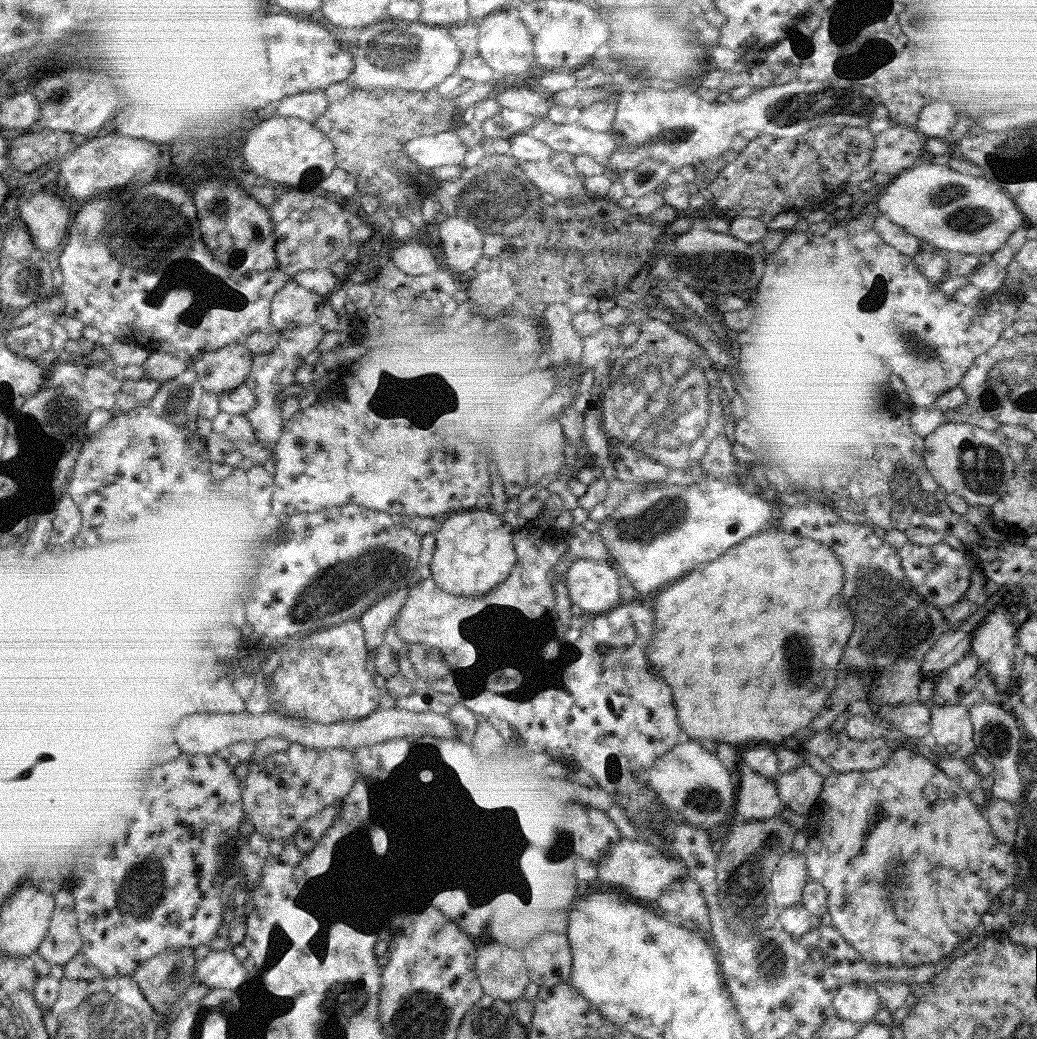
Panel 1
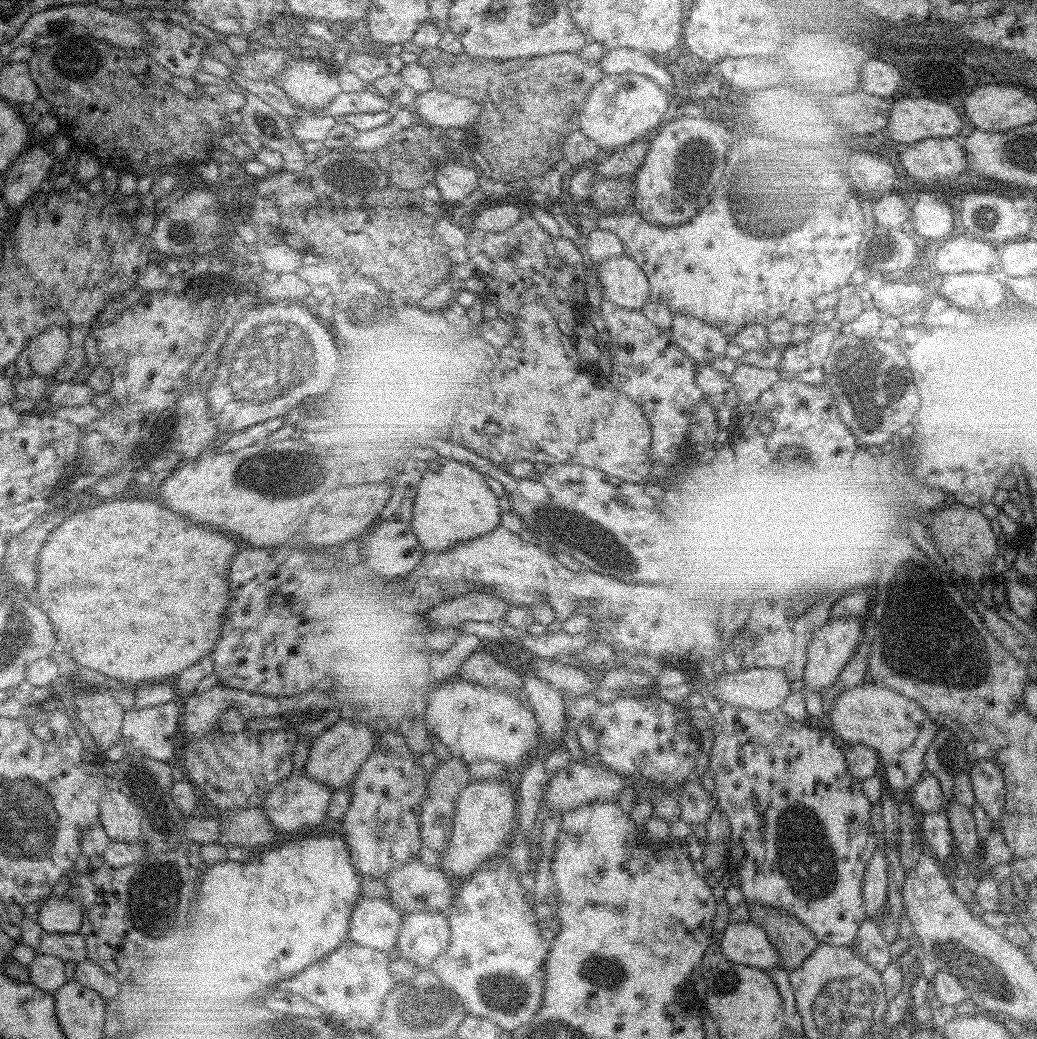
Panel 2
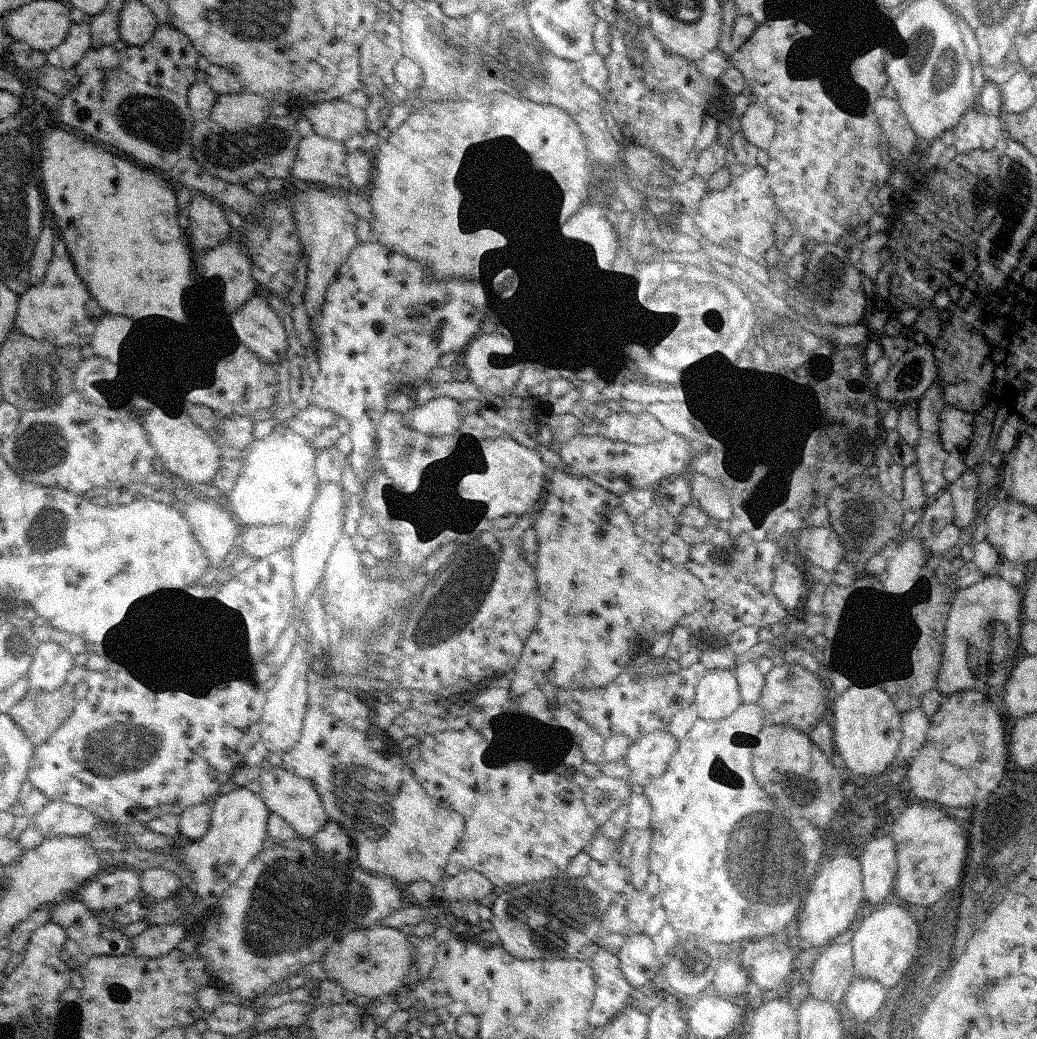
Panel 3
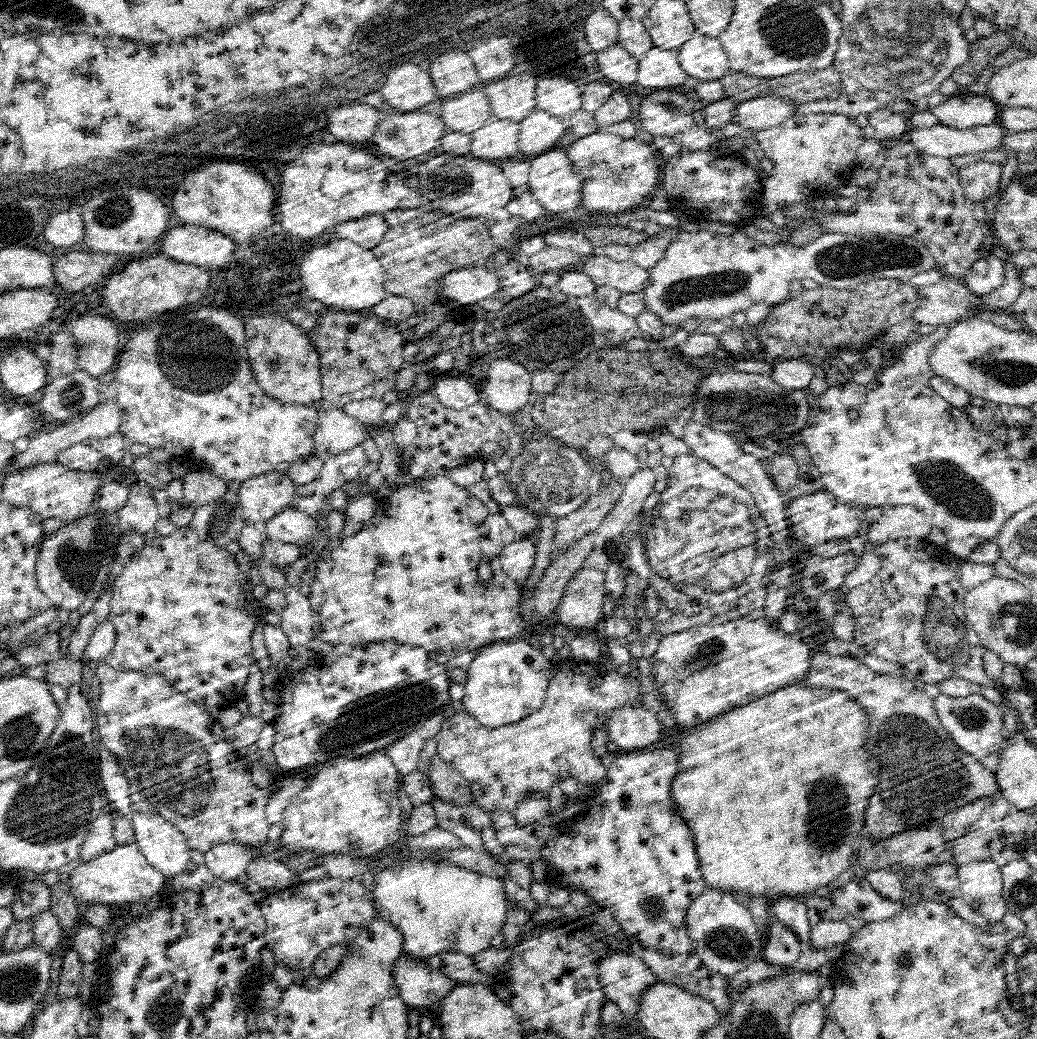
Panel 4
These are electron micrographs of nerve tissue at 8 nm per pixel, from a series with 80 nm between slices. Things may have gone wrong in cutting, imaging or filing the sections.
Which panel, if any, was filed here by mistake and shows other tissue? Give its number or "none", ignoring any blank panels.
none

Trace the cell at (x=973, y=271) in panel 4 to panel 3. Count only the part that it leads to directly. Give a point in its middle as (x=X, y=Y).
(x=1017, y=95)

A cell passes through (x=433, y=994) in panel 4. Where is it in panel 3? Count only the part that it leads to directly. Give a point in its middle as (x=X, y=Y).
(x=216, y=532)

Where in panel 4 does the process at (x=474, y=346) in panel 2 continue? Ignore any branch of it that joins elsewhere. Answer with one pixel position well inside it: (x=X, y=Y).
(x=494, y=534)

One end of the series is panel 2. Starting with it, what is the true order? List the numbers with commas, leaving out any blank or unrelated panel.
2, 3, 1, 4

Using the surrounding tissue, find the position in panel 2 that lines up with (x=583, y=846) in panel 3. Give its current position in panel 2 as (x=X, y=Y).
(x=803, y=386)

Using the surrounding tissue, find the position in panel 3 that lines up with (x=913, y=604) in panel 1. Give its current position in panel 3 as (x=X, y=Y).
(x=527, y=38)

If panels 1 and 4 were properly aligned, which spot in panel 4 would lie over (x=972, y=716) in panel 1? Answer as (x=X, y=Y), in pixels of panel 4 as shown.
(x=1001, y=866)

